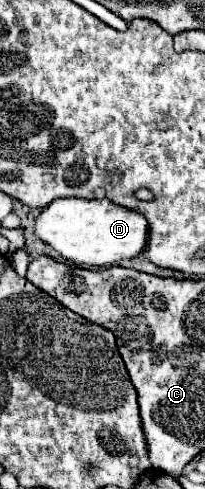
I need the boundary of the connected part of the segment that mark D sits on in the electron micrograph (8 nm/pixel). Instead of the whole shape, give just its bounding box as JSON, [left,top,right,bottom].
[35,198,149,268]

